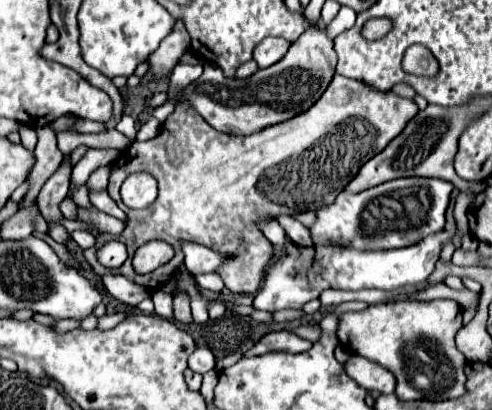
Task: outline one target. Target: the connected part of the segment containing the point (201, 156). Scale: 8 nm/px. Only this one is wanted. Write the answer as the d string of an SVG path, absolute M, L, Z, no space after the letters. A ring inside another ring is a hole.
M335 74L329 88L307 112L251 136L217 132L195 114L193 108L177 104L155 138L135 140L111 166L107 192L129 216L125 230L113 240L127 246L129 258L121 268L105 270L105 266L97 262L95 252L107 244L107 240L97 240L95 248L83 252L85 260L101 276L119 272L147 290L157 290L163 272L173 274L183 262L183 252L179 248L179 240L183 238L209 246L225 256L225 264L217 270L225 288L231 292L255 294L273 260L273 246L259 232L257 220L265 216L275 218L277 214L295 216L303 210L317 210L333 204L339 194L339 184L343 190L367 160L385 150L385 146L401 134L417 110L413 100L393 96L393 92L381 92L359 80L347 80L341 74ZM141 170L147 170L157 180L157 200L149 208L131 210L121 200L119 188L129 174ZM153 238L171 244L175 256L159 270L137 276L131 258L139 246Z

